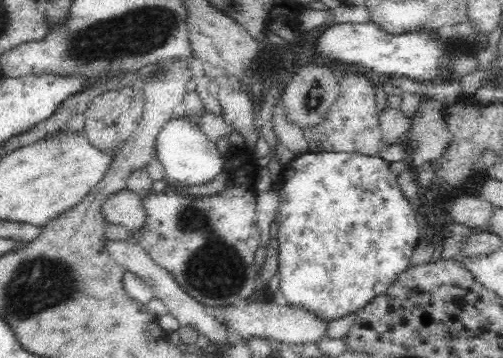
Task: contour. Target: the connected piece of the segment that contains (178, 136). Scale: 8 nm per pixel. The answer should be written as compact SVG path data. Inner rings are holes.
M172 117L159 130L155 139L155 157L162 164L165 176L184 183L184 185L200 185L208 183L215 175L222 172L222 156L216 150L214 142L206 138L204 132L190 122L188 117Z

